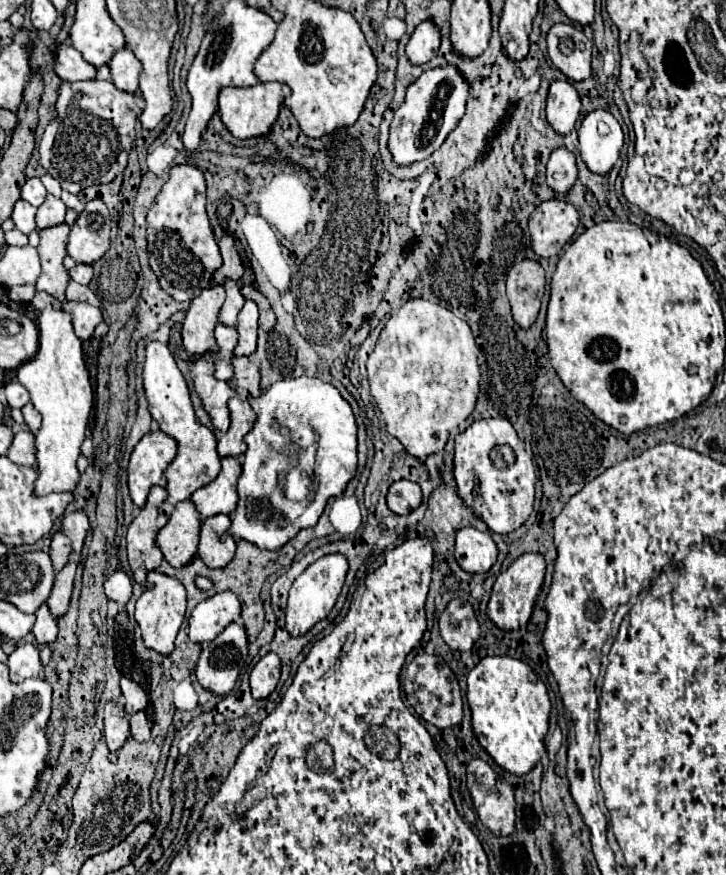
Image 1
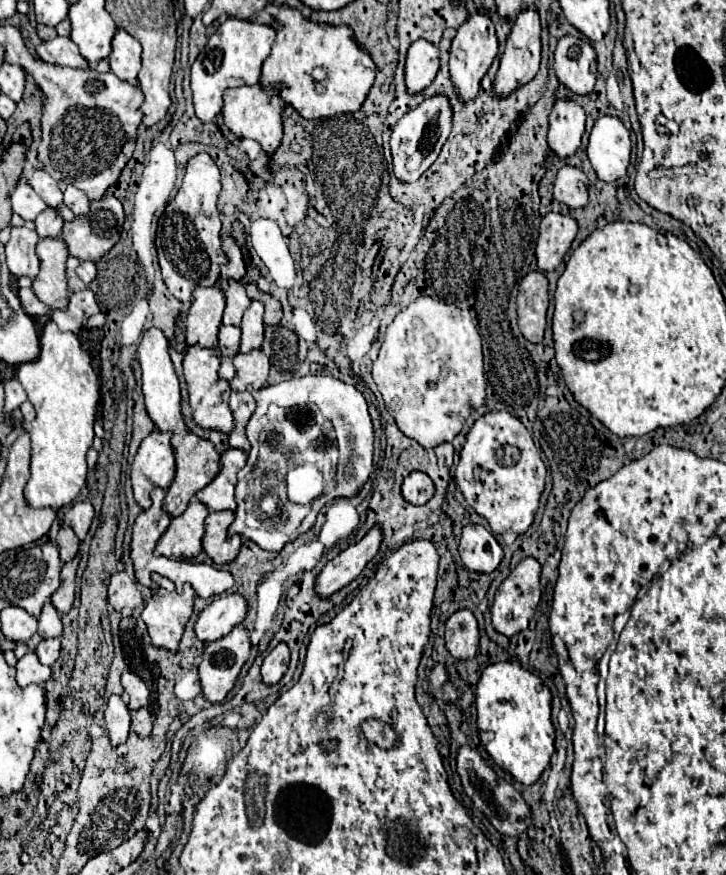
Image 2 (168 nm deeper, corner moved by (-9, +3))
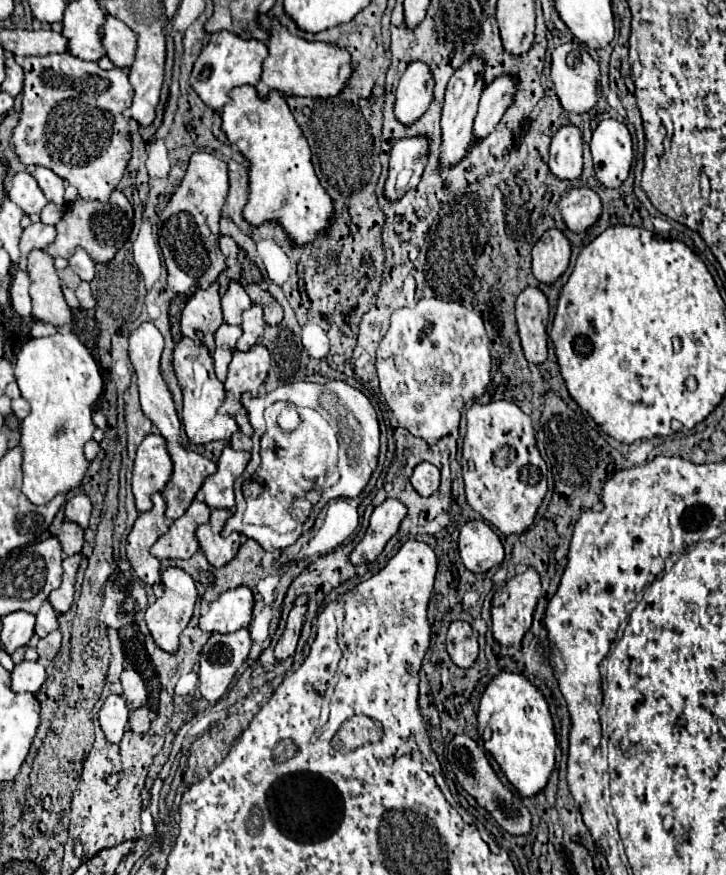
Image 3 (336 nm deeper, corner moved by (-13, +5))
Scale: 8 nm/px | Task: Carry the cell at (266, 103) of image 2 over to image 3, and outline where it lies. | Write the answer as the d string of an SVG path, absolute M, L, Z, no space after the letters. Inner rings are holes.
M255 86L233 88L221 120L225 136L231 144L237 144L249 162L249 202L243 208L243 220L253 228L265 222L277 222L297 248L327 234L333 222L335 206L315 174L309 142L295 122L283 94L273 90L267 100L261 100ZM247 112L257 114L257 124L247 120Z

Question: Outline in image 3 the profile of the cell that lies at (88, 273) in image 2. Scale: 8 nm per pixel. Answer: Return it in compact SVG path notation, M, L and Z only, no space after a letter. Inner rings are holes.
M77 248L75 254L69 258L69 268L73 268L79 274L79 278L87 282L91 282L95 276L95 262L83 248Z

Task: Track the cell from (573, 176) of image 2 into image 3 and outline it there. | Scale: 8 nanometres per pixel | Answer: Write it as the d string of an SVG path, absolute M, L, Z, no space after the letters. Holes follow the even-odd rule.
M577 188L567 192L561 202L559 210L563 216L563 222L573 232L583 232L591 228L599 216L601 216L601 200L599 196L589 188Z

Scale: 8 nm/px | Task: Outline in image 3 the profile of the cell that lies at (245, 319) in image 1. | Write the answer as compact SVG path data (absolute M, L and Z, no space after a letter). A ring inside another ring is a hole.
M253 306L247 312L243 312L243 336L237 340L237 350L249 350L255 344L263 342L263 328L265 328L265 320L263 320L263 308L261 306Z

